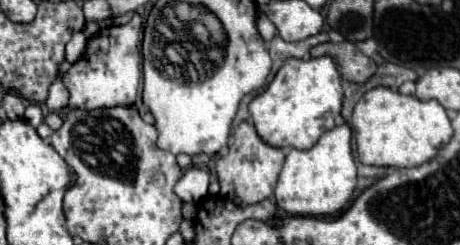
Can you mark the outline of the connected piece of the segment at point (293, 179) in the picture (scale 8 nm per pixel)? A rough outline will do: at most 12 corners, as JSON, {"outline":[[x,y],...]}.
{"outline":[[346,124],[290,148],[274,188],[288,216],[342,212],[356,188]]}

